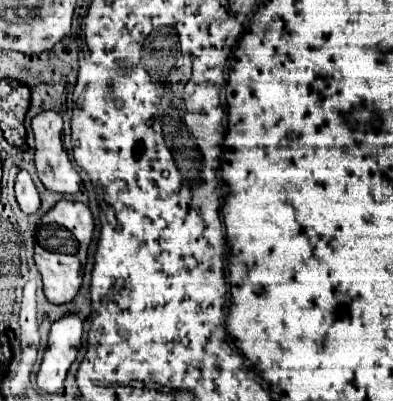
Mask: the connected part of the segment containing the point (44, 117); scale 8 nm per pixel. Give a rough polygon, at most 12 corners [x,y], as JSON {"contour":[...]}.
{"contour":[[62,116],[32,118],[34,160],[52,192],[78,192],[82,180],[62,146]]}

